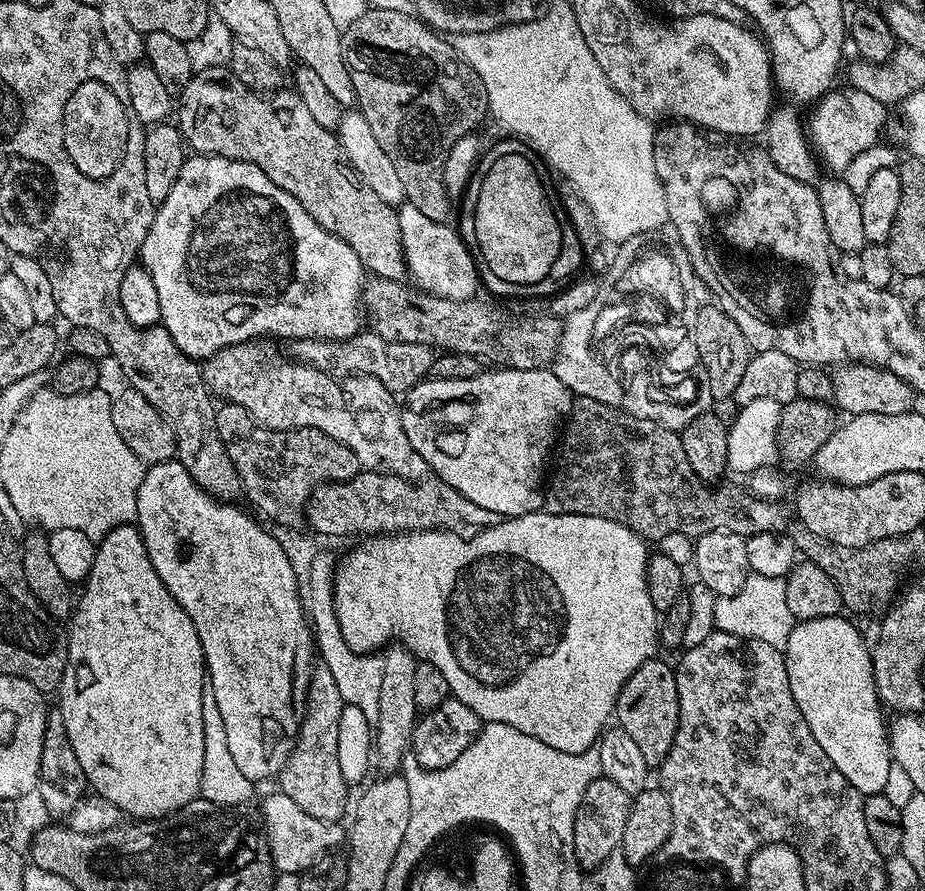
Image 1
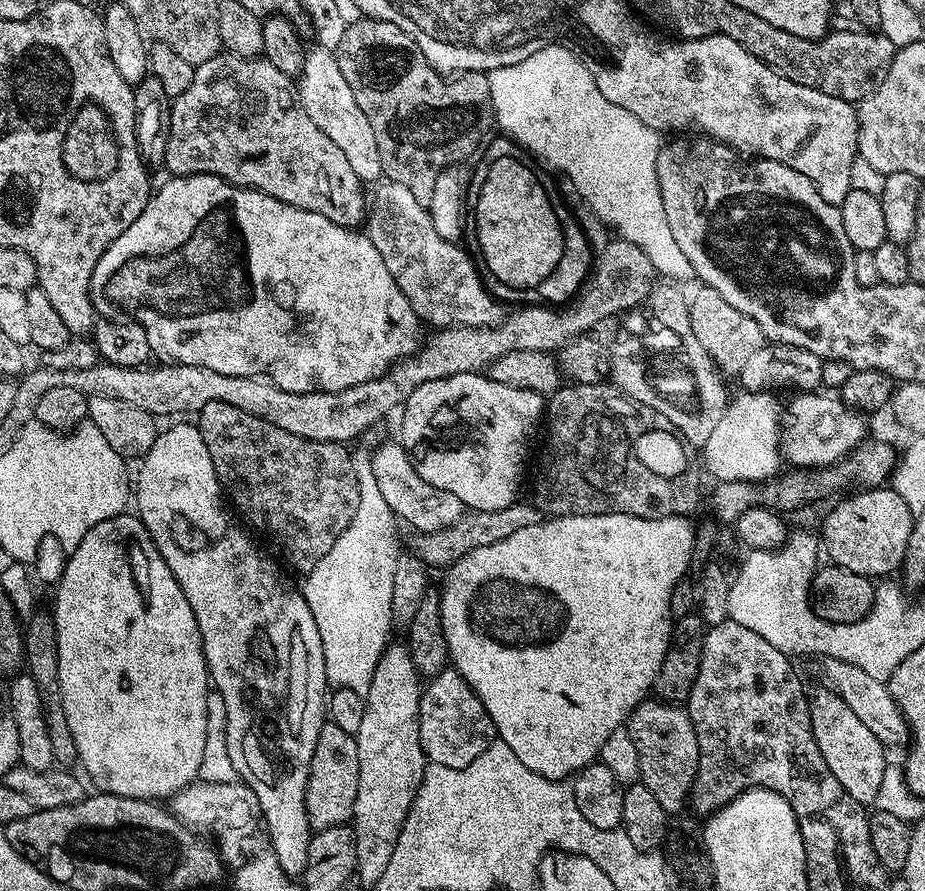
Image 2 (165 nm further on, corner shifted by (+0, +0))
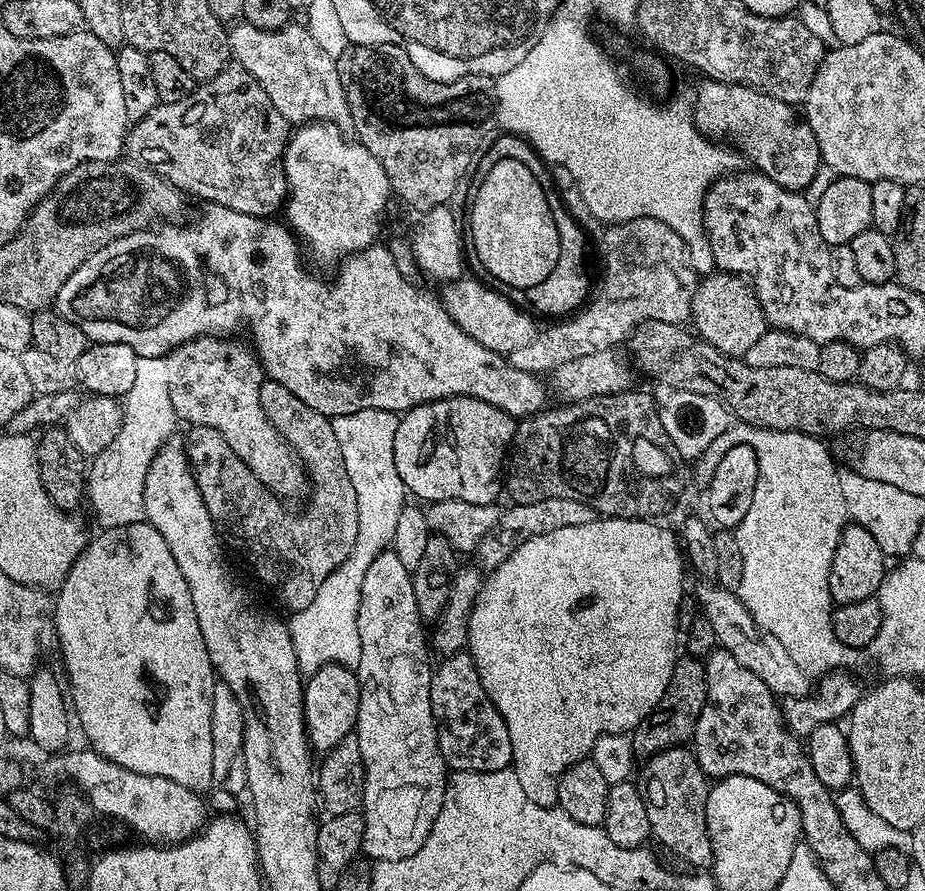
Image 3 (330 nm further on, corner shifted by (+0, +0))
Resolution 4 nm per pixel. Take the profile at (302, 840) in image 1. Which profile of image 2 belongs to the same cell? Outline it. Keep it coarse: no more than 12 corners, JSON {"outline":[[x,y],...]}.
{"outline":[[239,779],[193,782],[170,811],[218,848],[242,851],[262,828],[258,798]]}

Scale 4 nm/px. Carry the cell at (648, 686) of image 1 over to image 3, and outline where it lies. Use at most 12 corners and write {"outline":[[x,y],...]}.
{"outline":[[688,746],[647,757],[654,840],[704,870],[709,777]]}

